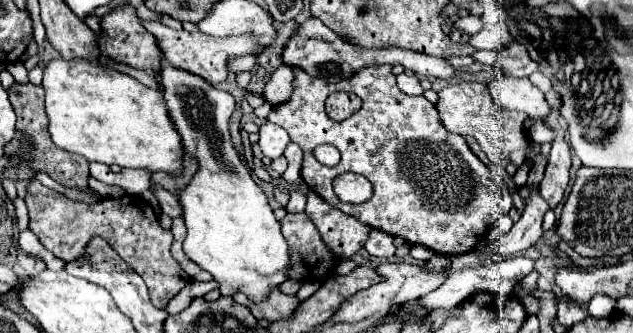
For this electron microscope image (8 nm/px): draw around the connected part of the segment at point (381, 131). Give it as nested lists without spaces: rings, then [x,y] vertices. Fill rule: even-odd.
[[[369,66],[365,70],[355,72],[351,78],[339,84],[327,84],[319,78],[305,74],[299,68],[293,68],[293,72],[295,72],[295,82],[293,82],[295,90],[291,100],[287,104],[279,104],[277,108],[273,108],[267,120],[285,128],[287,134],[291,136],[291,142],[301,146],[303,150],[301,178],[313,192],[325,198],[325,202],[329,202],[331,206],[357,218],[363,224],[369,224],[371,228],[383,230],[391,236],[401,236],[409,244],[423,244],[437,254],[449,254],[449,256],[471,252],[481,242],[487,228],[499,216],[511,210],[513,202],[511,202],[509,188],[489,180],[487,166],[471,152],[463,136],[451,134],[441,126],[437,108],[425,96],[407,96],[397,88],[395,76],[391,74],[391,66]],[[341,90],[357,94],[363,100],[363,106],[351,118],[343,122],[335,122],[325,112],[325,100],[333,92],[341,92]],[[319,144],[337,146],[341,152],[341,162],[333,168],[319,164],[313,156],[313,148]],[[343,172],[363,174],[373,184],[373,198],[365,204],[339,202],[339,198],[331,188],[331,182],[335,176]]]

